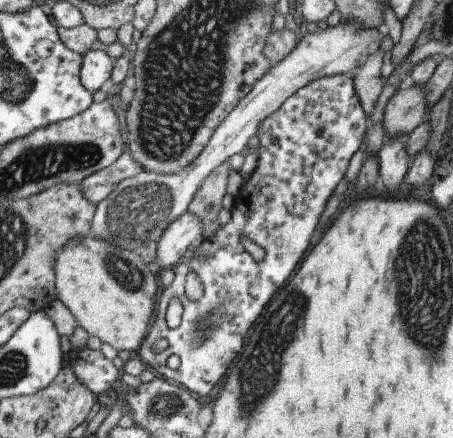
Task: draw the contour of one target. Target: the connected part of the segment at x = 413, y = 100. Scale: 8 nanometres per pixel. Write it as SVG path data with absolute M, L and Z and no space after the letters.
M405 82L386 103L383 122L384 140L395 136L408 136L419 123L427 119L423 86Z

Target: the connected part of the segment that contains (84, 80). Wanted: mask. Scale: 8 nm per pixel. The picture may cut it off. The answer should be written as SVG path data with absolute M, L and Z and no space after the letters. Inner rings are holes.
M89 50L82 55L80 84L89 93L94 94L110 78L113 66L113 60L105 51Z

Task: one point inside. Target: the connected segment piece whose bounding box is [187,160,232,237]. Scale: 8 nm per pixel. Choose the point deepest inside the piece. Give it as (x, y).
(206, 203)

